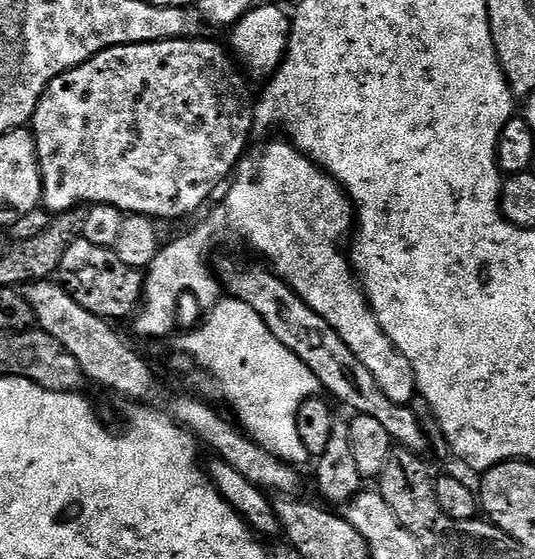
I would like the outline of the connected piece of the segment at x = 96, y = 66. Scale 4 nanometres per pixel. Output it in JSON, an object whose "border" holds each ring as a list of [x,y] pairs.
{"border":[[[206,39],[157,40],[147,44],[121,44],[115,48],[105,48],[80,66],[60,74],[47,86],[36,106],[32,121],[34,145],[42,171],[41,207],[51,214],[57,214],[71,211],[77,205],[74,204],[77,200],[86,200],[87,205],[116,206],[123,214],[149,216],[155,221],[163,222],[162,220],[178,220],[181,216],[192,215],[218,187],[221,189],[227,183],[228,177],[237,169],[238,161],[247,155],[246,143],[250,140],[250,132],[255,131],[255,101],[252,96],[250,100],[250,88],[246,85],[245,78],[238,76],[234,69],[235,61],[228,55],[227,49],[224,50],[220,45]]]}

